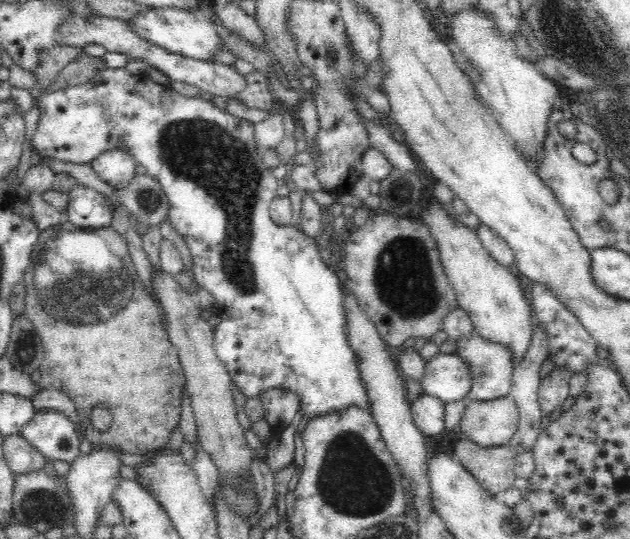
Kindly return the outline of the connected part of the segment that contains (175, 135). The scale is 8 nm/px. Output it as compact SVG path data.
M105 68L93 79L81 85L64 87L57 91L45 93L41 97L39 109L40 114L31 144L35 146L41 158L53 157L53 159L59 159L65 163L91 164L101 153L119 149L130 153L135 158L136 163L144 167L148 175L161 184L169 202L169 221L187 244L193 258L195 285L206 289L217 300L213 312L220 317L220 322L215 326L213 345L217 358L221 360L230 376L234 390L238 390L248 399L249 397L259 398L270 389L292 390L303 403L304 415L309 420L332 412L344 411L351 405L369 411L370 405L368 404L365 386L359 378L355 352L343 334L343 323L345 323L343 320L345 314L343 313L345 310L343 310L343 298L341 298L343 294L341 294L341 286L339 286L339 277L332 268L326 266L325 257L321 253L317 238L299 232L297 228L291 225L279 226L269 218L269 205L275 199L278 188L277 179L273 177L272 171L263 164L261 151L258 149L254 138L253 123L227 114L224 109L216 107L210 100L189 97L179 94L173 89L165 90L163 85L155 83L147 75L143 73L131 74L126 68Z

